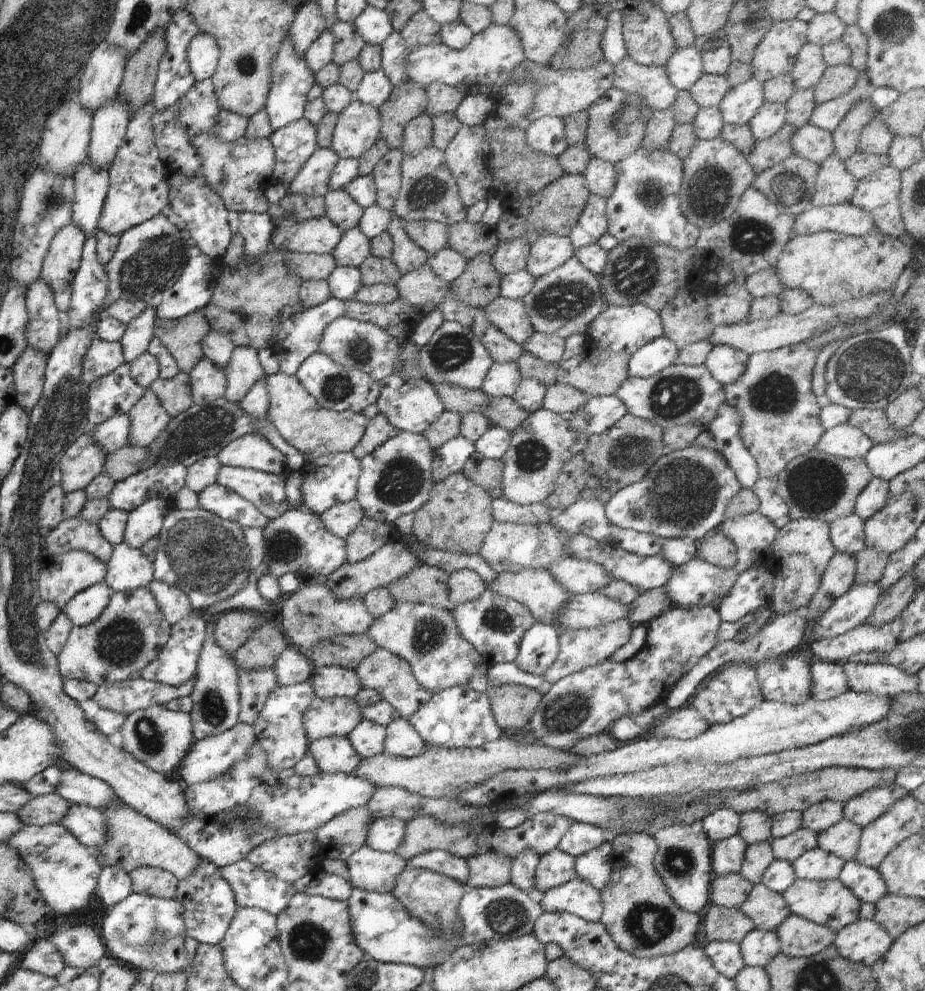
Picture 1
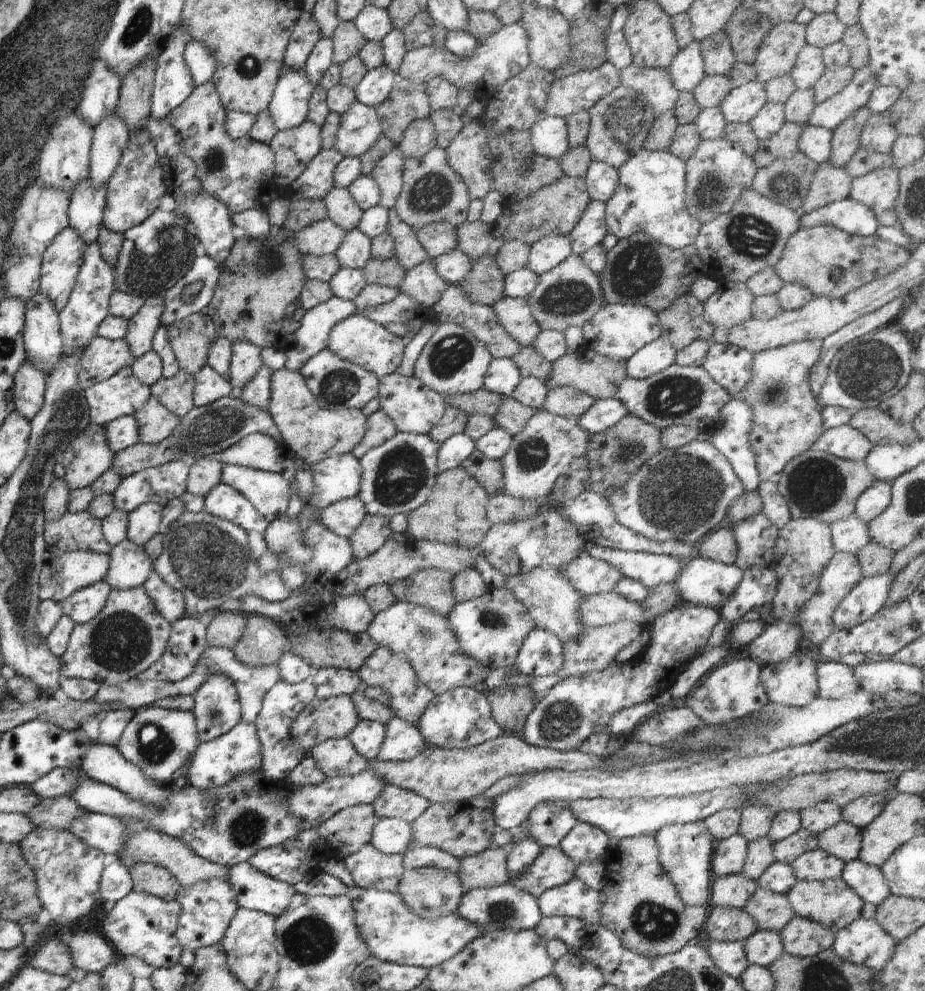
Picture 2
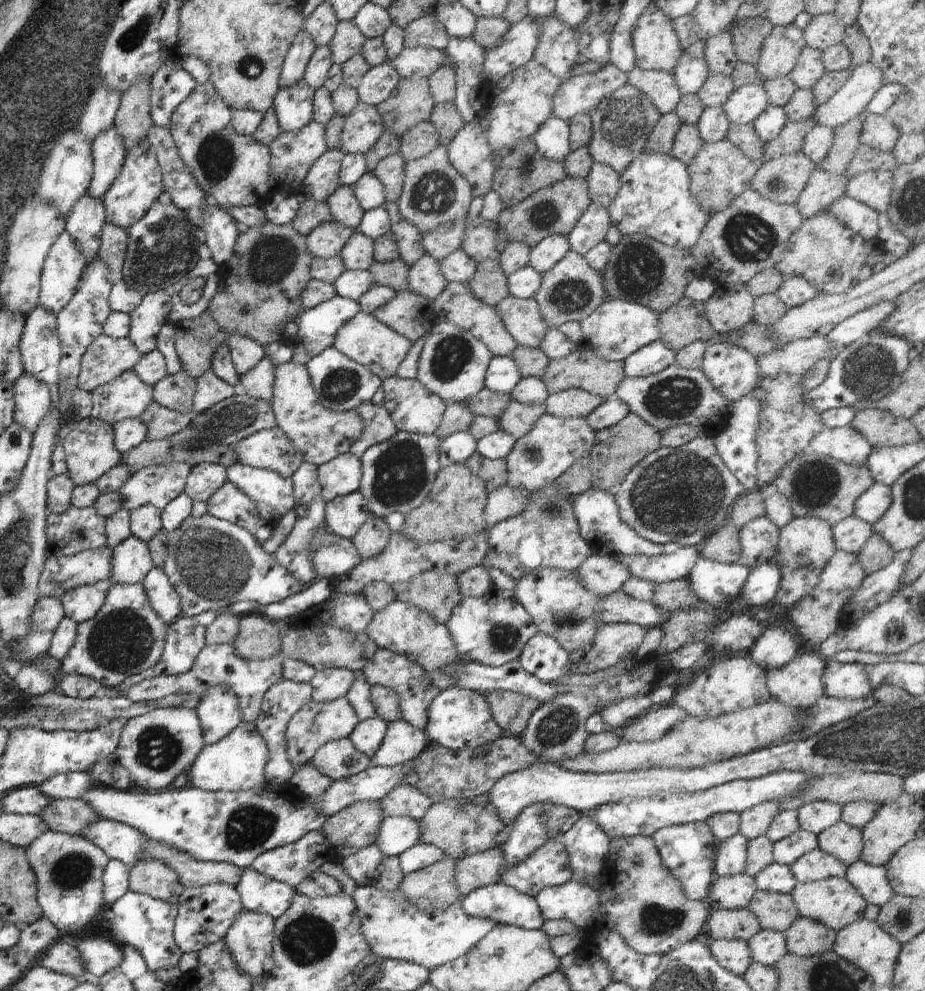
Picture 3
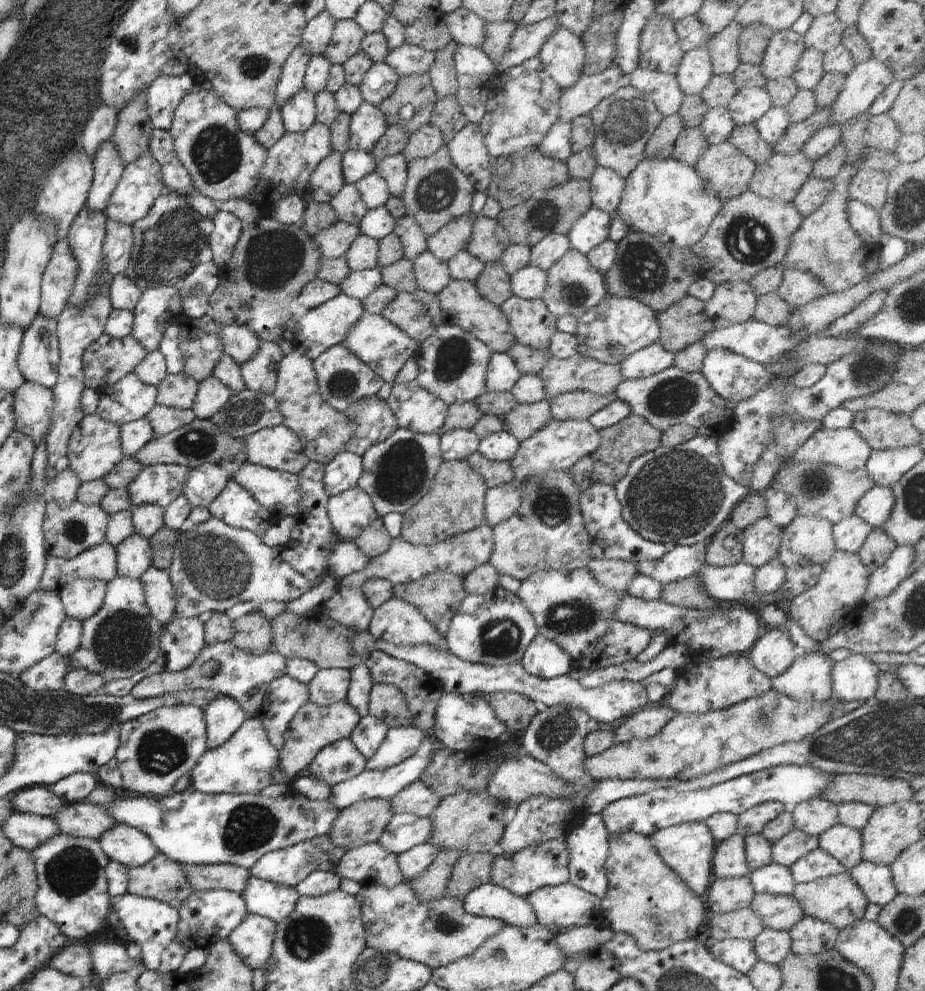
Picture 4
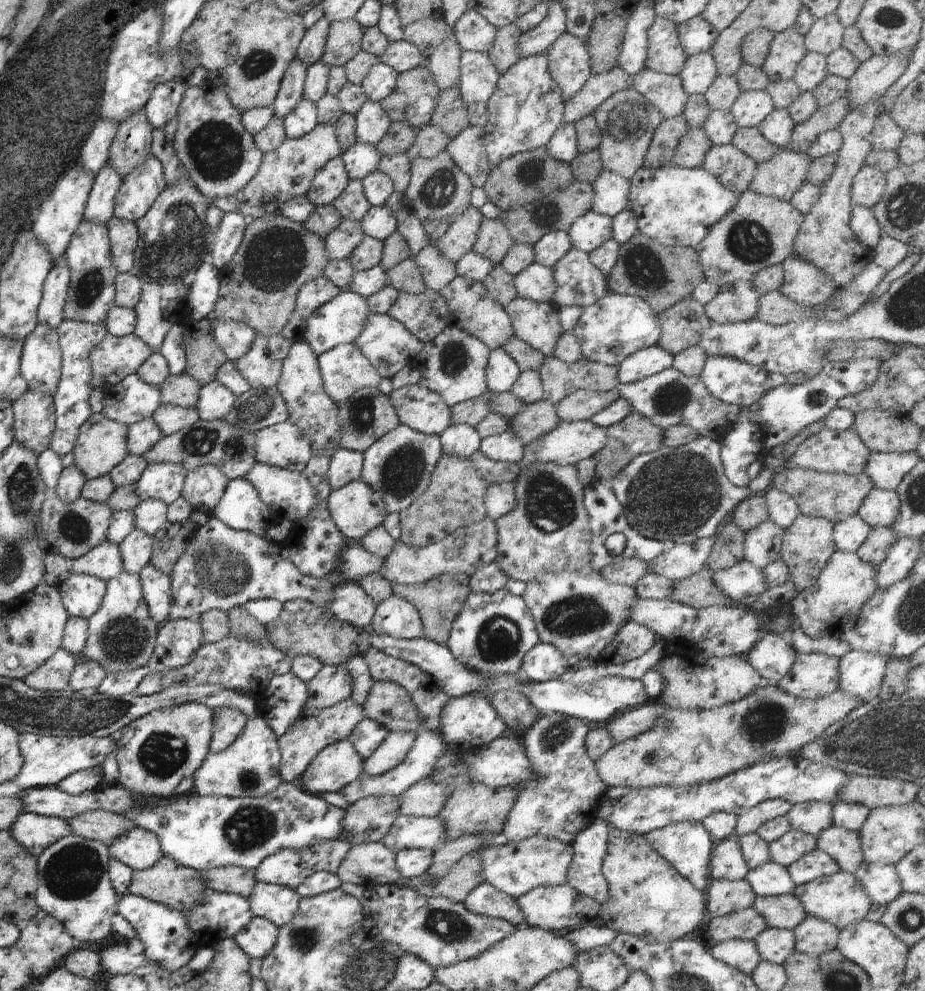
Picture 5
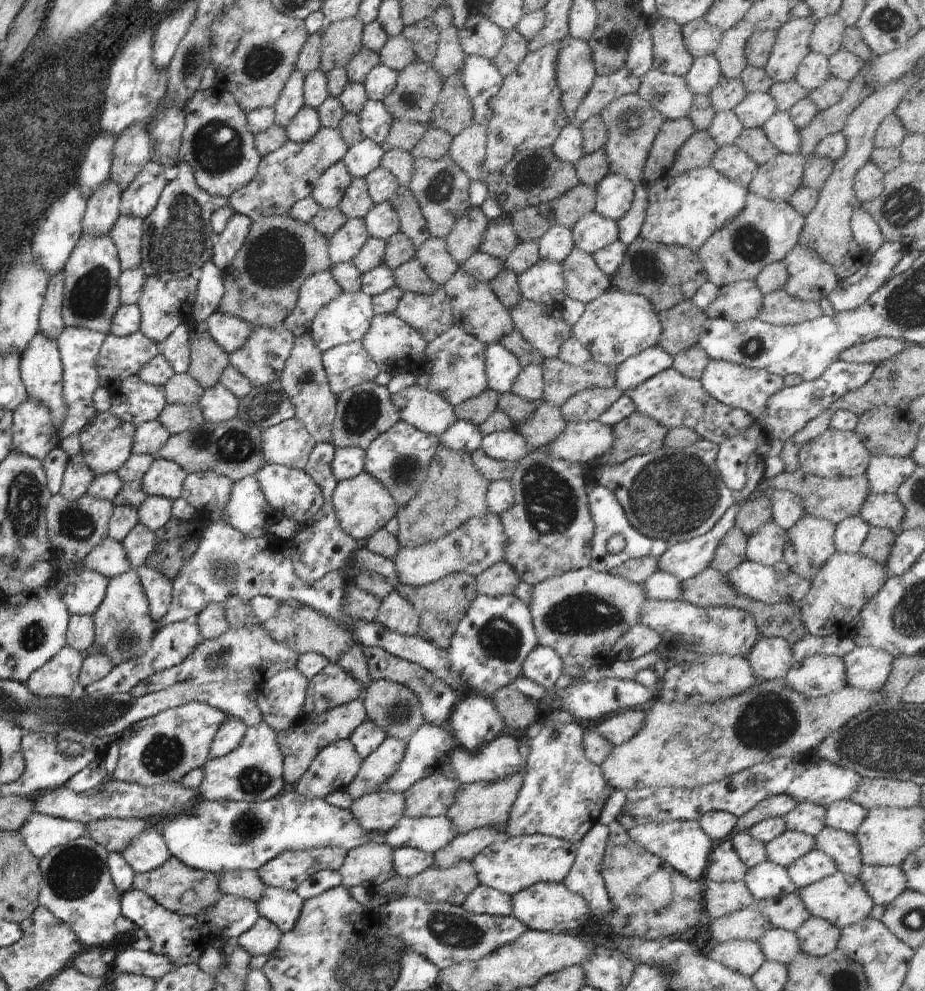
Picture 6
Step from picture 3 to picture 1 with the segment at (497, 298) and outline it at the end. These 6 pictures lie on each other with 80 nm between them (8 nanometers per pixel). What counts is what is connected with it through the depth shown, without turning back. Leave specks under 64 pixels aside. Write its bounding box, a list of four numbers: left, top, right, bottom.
[451,254,502,308]

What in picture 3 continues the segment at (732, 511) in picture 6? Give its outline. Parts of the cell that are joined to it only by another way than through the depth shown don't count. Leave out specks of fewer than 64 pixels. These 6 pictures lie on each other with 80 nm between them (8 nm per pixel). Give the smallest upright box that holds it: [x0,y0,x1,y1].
[610,546,700,585]

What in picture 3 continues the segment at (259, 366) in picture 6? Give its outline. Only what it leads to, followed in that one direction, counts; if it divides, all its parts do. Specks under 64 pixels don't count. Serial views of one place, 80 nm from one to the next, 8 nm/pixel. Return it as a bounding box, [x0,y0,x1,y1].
[240,356,276,403]

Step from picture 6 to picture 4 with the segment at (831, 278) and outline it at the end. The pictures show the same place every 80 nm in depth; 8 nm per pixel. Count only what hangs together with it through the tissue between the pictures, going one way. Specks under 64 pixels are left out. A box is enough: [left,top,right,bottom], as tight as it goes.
[776,268,829,307]

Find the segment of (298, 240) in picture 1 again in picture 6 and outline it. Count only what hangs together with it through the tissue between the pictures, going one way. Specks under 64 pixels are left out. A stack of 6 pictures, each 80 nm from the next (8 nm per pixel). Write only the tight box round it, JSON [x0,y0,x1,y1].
[328,219,369,264]

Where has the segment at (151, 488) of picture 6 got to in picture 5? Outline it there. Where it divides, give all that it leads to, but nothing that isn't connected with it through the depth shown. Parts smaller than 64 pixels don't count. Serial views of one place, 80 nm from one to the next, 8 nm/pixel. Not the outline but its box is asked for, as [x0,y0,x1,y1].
[133,463,187,506]

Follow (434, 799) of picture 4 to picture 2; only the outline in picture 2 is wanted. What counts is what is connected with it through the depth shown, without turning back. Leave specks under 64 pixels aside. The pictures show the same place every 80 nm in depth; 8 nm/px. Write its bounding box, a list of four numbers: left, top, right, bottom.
[371,785,431,824]

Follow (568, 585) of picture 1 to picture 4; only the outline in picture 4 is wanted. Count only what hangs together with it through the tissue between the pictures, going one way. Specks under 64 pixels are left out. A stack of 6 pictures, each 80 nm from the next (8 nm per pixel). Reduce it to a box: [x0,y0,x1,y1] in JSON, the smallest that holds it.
[585,558,636,593]

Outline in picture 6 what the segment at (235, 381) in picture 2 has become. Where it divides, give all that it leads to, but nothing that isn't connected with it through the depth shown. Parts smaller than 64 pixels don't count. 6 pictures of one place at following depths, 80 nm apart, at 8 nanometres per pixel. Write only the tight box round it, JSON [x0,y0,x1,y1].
[205,312,254,354]

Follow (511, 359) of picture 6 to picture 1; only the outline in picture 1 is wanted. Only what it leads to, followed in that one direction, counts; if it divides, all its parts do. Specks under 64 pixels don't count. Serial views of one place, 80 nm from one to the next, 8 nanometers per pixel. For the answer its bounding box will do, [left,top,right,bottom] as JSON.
[482,362,522,398]

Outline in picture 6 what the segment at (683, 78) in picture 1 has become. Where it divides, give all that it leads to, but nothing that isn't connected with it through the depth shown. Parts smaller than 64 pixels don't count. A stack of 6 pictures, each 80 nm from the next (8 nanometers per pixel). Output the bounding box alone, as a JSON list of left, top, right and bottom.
[684,54,722,95]

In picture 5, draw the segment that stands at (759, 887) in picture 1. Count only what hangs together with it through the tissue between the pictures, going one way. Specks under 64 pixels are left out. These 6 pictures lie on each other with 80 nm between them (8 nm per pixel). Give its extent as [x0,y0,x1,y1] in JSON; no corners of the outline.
[753,893,808,931]

